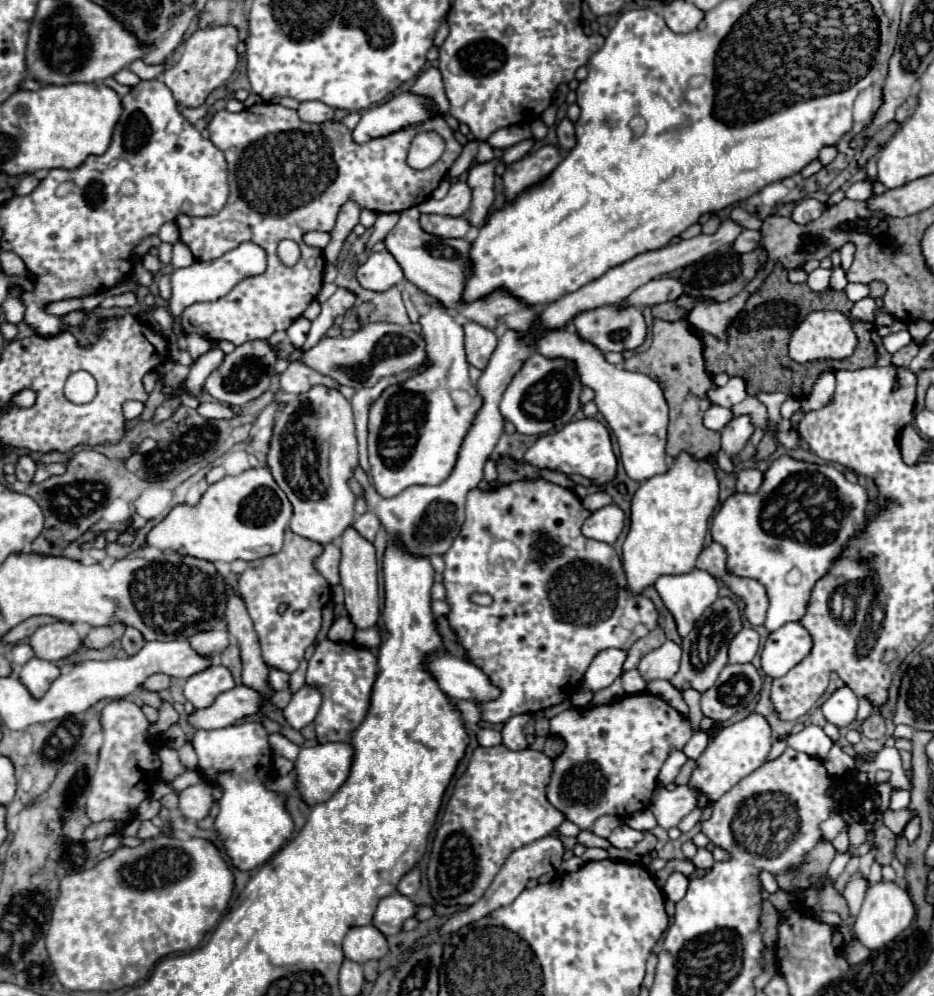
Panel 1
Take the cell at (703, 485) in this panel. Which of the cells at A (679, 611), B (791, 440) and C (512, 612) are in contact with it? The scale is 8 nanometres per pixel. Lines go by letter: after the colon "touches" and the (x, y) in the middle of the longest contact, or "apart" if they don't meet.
A: touches (673, 574)
B: apart
C: touches (626, 578)

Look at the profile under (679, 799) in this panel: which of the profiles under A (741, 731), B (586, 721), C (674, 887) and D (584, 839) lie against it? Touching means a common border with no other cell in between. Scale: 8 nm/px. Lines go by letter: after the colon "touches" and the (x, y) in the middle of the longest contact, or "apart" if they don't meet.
A: touches (696, 793)
B: touches (652, 794)
C: apart
D: apart

